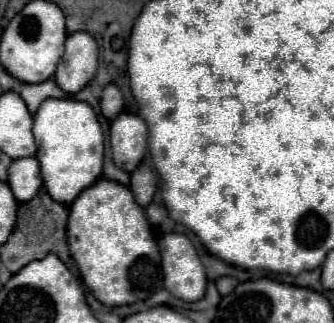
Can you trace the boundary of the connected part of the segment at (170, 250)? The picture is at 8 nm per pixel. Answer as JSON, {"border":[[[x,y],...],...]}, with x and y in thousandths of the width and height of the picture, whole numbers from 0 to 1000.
{"border":[[[491,724],[473,743],[491,892],[557,935],[599,929],[617,904],[617,842],[587,768],[551,724]]]}

